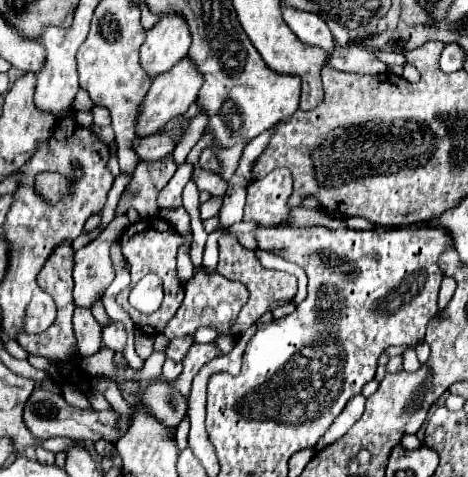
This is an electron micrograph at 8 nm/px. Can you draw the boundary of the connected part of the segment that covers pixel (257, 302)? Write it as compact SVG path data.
M228 235L228 237L222 237L218 239L218 249L220 249L220 263L218 263L218 273L228 277L230 281L240 281L246 285L246 289L250 291L250 297L248 297L248 303L242 307L240 315L236 317L234 325L232 325L232 333L234 335L242 335L252 323L256 323L266 311L268 307L278 301L278 299L294 299L296 295L296 277L290 275L290 273L282 273L282 271L272 271L272 269L264 269L260 267L260 261L256 255L252 255L252 251L246 251L234 235Z

